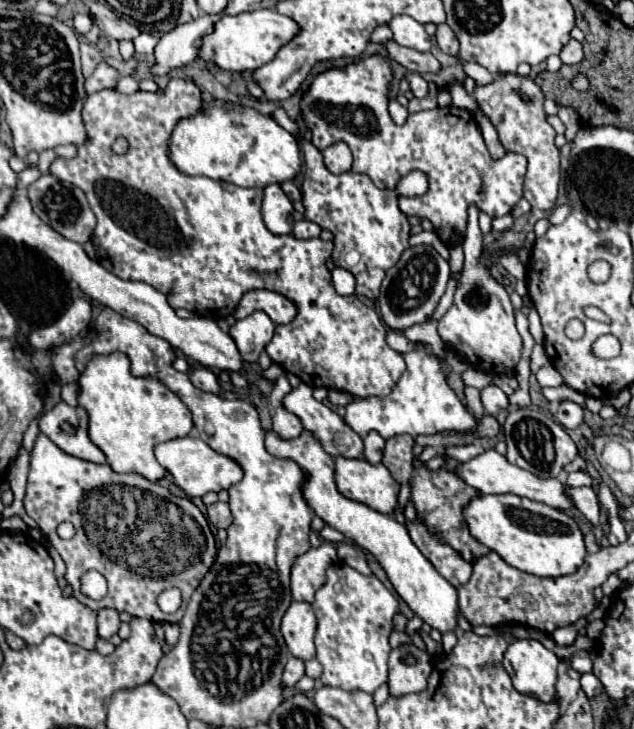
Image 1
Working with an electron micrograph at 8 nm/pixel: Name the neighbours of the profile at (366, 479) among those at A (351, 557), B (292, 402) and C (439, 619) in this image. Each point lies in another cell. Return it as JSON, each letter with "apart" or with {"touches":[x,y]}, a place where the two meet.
{"A":"apart","B":{"touches":[348,458]},"C":{"touches":[351,498]}}

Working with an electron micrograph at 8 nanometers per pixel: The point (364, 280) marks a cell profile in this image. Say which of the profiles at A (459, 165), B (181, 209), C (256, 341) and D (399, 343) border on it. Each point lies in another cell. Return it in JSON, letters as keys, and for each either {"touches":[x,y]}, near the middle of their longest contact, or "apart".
{"A":{"touches":[397,185]},"B":{"touches":[332,251]},"C":"apart","D":"apart"}

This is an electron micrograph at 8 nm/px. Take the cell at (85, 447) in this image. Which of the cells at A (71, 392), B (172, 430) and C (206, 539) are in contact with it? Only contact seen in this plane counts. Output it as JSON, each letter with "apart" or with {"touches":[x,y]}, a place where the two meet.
{"A":{"touches":[68,403]},"B":{"touches":[89,436]},"C":{"touches":[70,454]}}

